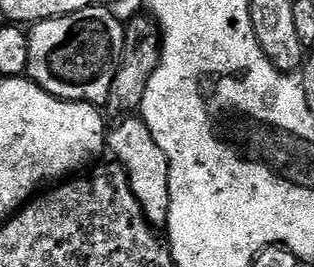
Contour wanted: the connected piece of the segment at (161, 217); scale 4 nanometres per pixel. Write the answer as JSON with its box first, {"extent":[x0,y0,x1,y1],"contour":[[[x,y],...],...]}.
{"extent":[106,118,170,230],"contour":[[[124,118],[116,129],[109,131],[106,144],[113,152],[121,168],[126,170],[126,178],[130,182],[130,190],[134,190],[134,198],[138,198],[138,206],[142,206],[144,217],[153,228],[160,230],[167,225],[170,214],[170,162],[166,154],[162,154],[162,146],[154,142],[154,134],[146,126],[143,118]]]}

